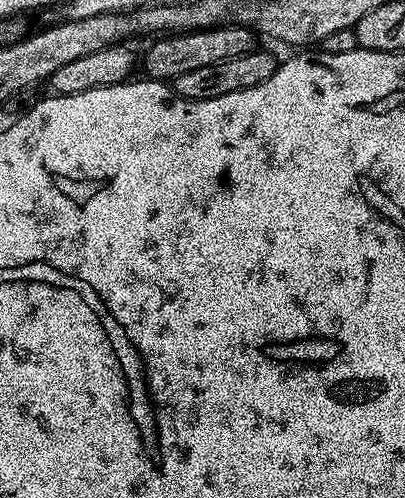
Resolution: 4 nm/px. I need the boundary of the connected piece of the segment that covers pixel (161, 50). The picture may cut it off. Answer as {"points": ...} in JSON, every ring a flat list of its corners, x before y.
{"points":[[224,24,210,26,207,30,188,30,171,32,159,36,144,54,141,54,141,70,151,80,173,80,185,72,194,72,196,68,205,68,209,64,221,64,221,60,233,60,233,56,245,56,256,49,256,35,242,24]]}

